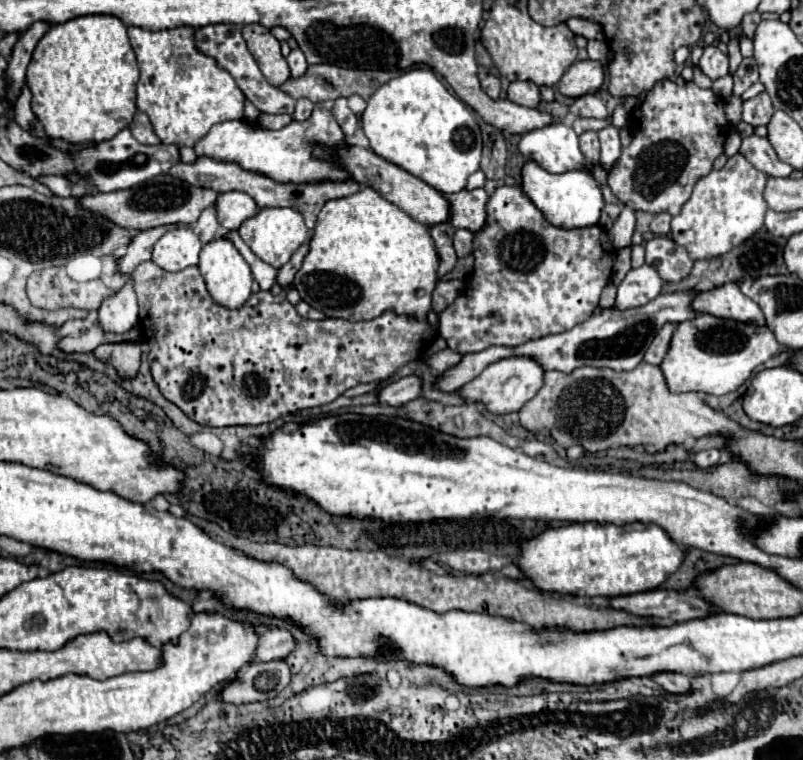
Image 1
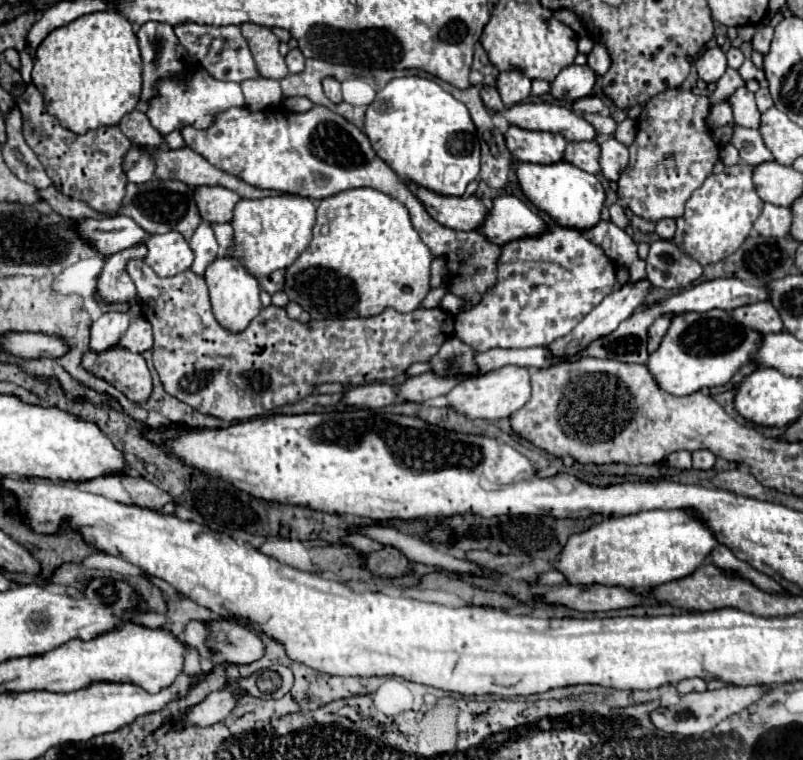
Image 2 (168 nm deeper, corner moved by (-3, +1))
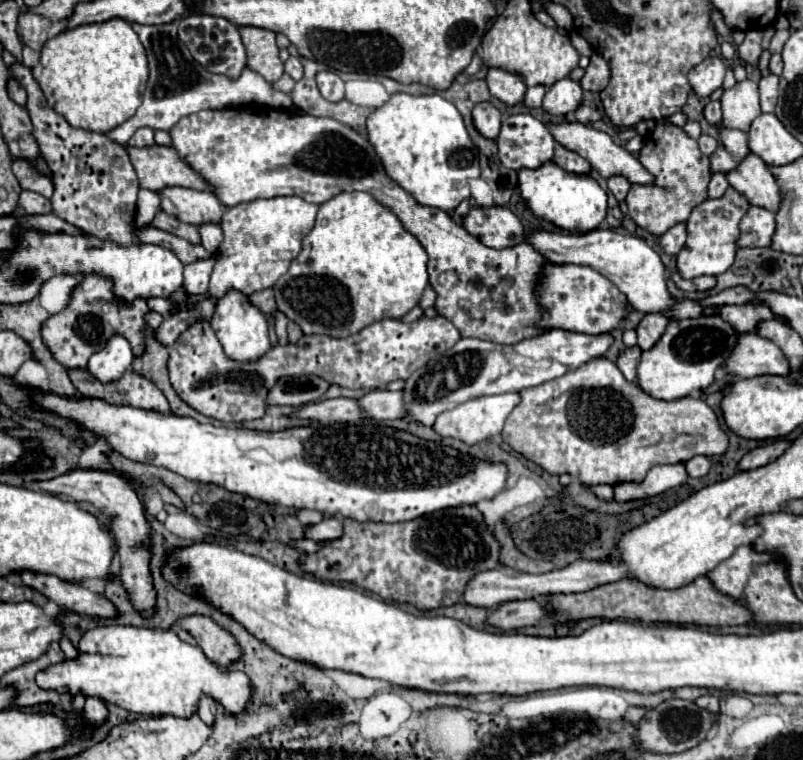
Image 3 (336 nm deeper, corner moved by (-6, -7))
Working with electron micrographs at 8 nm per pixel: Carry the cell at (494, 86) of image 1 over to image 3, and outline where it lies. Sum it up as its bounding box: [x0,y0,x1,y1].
[472,103,502,139]

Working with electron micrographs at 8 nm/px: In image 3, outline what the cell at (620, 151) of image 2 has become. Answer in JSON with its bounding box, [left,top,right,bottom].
[606,175,630,201]

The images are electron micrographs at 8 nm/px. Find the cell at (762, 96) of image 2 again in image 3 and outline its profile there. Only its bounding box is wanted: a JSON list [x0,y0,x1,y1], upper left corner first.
[758,75,778,113]

